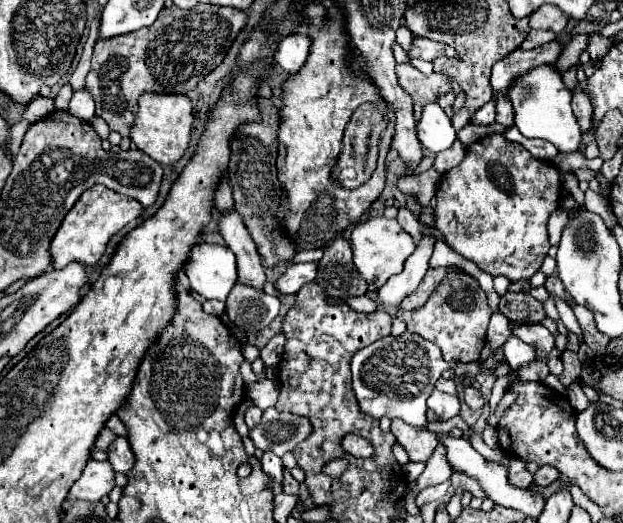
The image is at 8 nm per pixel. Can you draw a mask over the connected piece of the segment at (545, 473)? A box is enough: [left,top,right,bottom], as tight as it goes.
[534,465,560,487]

